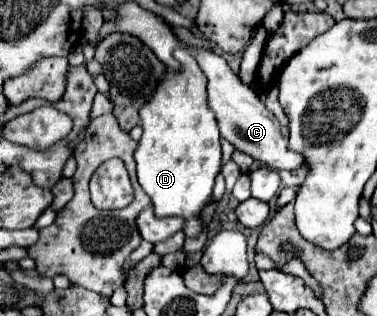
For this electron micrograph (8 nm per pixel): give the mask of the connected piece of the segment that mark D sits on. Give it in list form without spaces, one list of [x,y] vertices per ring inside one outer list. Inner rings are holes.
[[[175,50],[175,58],[181,62],[181,72],[167,72],[161,84],[157,86],[153,98],[149,104],[141,108],[141,126],[143,136],[139,140],[139,146],[135,150],[135,162],[137,162],[137,178],[145,194],[149,194],[153,202],[153,212],[157,218],[167,216],[179,216],[185,220],[183,232],[189,238],[197,238],[203,230],[201,212],[211,200],[211,192],[215,186],[215,178],[221,172],[221,144],[219,144],[219,128],[213,120],[213,112],[207,106],[205,100],[205,76],[199,70],[195,58],[185,50]]]

